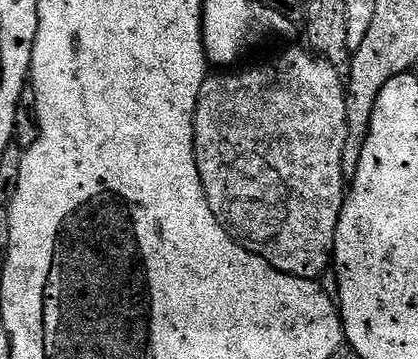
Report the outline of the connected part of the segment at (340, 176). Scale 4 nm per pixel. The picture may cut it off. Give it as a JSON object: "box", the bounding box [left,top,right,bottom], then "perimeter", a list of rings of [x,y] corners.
{"box":[194,46,348,280],"perimeter":[[[301,46],[301,48],[288,48],[281,56],[273,58],[269,64],[260,64],[257,68],[244,68],[241,72],[232,72],[236,70],[220,70],[215,74],[209,74],[205,76],[202,82],[202,90],[198,90],[198,106],[196,107],[196,113],[194,114],[194,150],[196,151],[196,161],[198,162],[198,174],[200,175],[200,181],[204,187],[204,197],[208,203],[209,213],[218,218],[218,222],[226,230],[226,234],[230,234],[230,238],[235,244],[241,244],[245,250],[252,252],[255,256],[263,258],[273,270],[277,272],[285,272],[287,276],[293,276],[294,278],[302,278],[303,280],[315,280],[321,279],[320,275],[324,271],[329,271],[330,261],[334,256],[334,245],[336,243],[336,227],[340,221],[340,215],[342,214],[342,206],[344,205],[344,197],[346,195],[346,177],[342,170],[342,146],[346,146],[346,138],[348,137],[348,127],[346,126],[346,84],[341,78],[341,75],[336,71],[336,68],[330,66],[328,60],[325,60],[323,56],[313,54],[307,47]]]}

